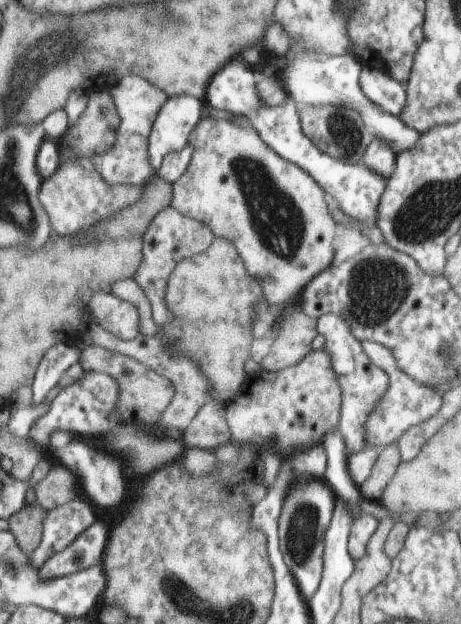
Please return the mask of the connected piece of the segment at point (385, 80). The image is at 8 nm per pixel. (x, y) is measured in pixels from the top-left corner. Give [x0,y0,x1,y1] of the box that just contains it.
[359,66,407,117]

